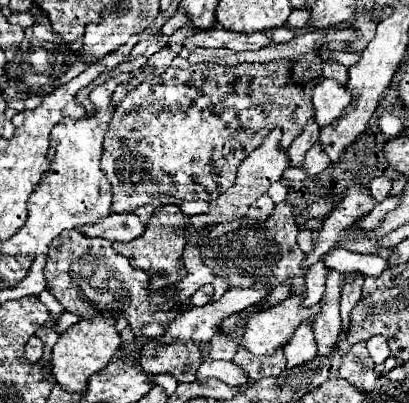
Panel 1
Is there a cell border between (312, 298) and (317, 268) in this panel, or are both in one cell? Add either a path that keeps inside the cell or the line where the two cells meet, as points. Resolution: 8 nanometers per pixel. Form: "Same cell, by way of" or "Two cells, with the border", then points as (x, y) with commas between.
Same cell, by way of (310, 283)

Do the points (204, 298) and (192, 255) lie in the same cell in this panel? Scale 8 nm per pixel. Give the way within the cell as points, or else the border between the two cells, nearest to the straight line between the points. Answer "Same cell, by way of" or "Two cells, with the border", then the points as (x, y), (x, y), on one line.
Two cells, with the border (189, 300), (190, 297), (192, 297), (192, 295), (194, 295), (194, 293), (200, 287), (203, 287), (207, 284), (212, 284)

